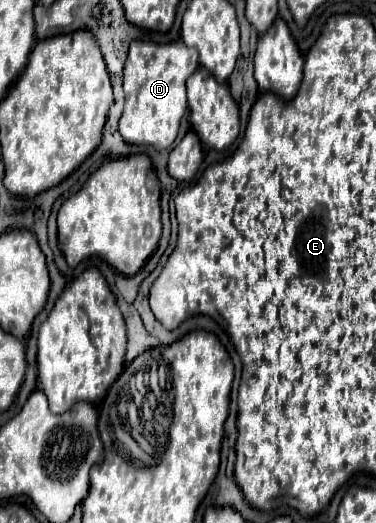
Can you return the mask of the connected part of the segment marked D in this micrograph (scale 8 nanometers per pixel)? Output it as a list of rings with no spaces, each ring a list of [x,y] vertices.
[[[133,40],[125,62],[125,106],[121,112],[119,132],[127,144],[147,144],[157,150],[169,148],[179,132],[183,114],[187,112],[185,80],[199,68],[199,54],[183,42],[153,44]]]

